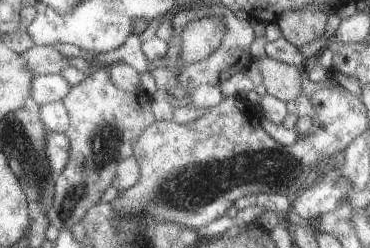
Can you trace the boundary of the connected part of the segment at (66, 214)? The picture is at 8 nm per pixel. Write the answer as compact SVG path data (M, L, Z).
M93 66L86 79L70 88L63 99L70 116L70 127L65 131L70 141L70 157L64 171L55 175L54 201L48 209L48 219L59 232L70 229L99 201L103 191L113 183L118 163L132 155L134 141L155 119L152 112L142 109L137 93L122 91L109 78L103 66Z

